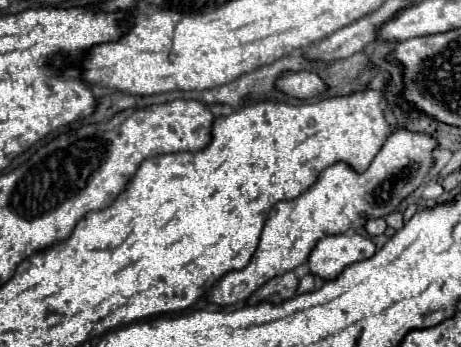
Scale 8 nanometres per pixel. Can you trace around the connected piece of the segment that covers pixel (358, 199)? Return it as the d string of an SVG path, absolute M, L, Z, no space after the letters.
M394 130L364 174L354 172L344 162L328 166L324 172L320 172L318 182L304 194L272 206L268 220L262 228L260 244L250 264L244 270L228 272L226 276L222 276L216 286L208 290L206 300L218 306L244 302L274 276L286 274L296 266L308 262L310 252L314 250L318 240L330 234L344 234L350 228L360 230L368 220L388 216L410 192L414 192L420 184L428 180L430 168L434 164L434 148L436 140L426 134Z

